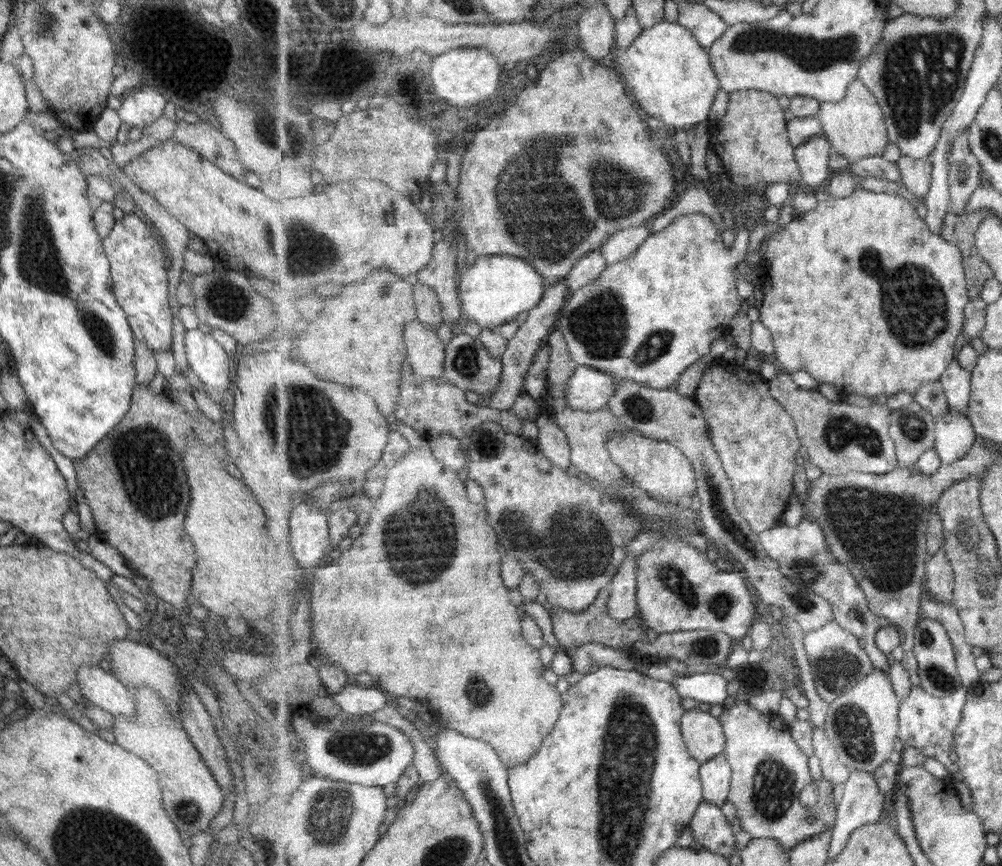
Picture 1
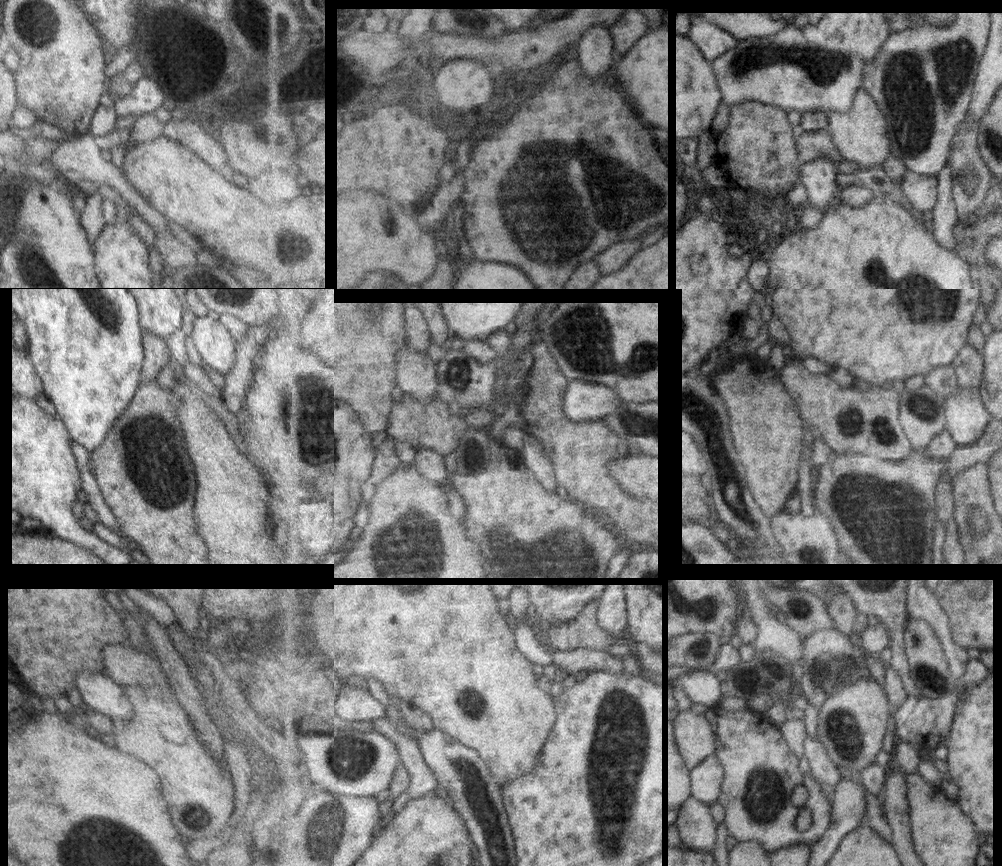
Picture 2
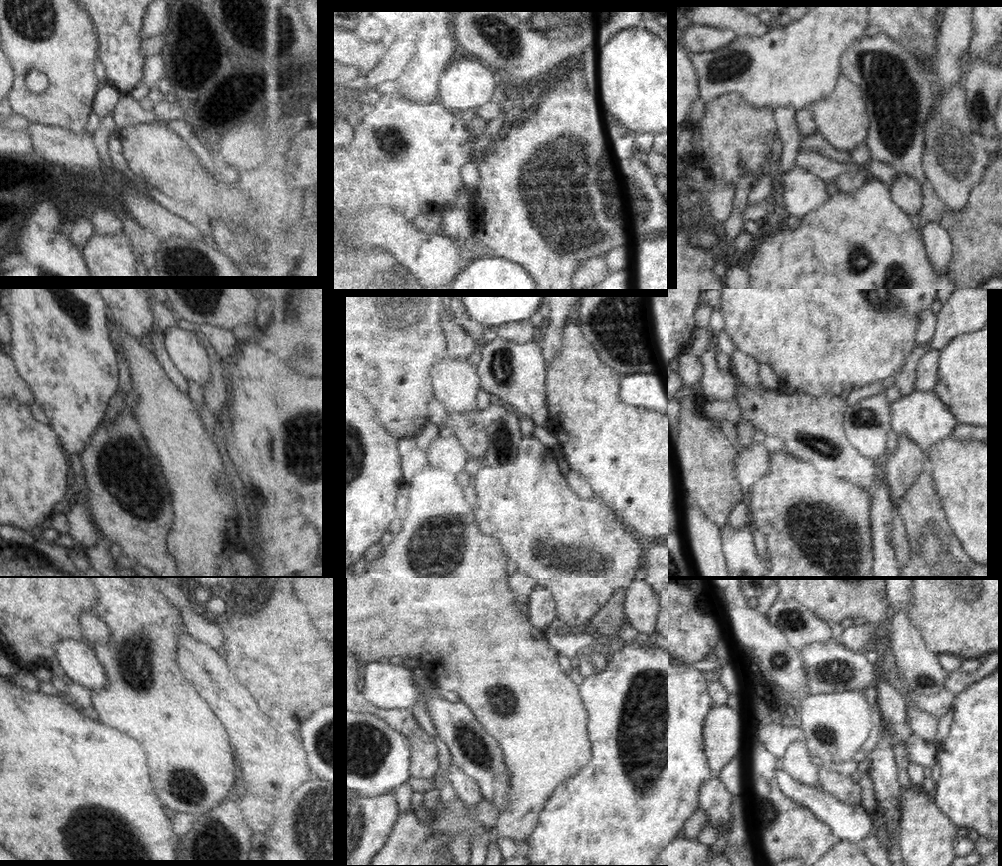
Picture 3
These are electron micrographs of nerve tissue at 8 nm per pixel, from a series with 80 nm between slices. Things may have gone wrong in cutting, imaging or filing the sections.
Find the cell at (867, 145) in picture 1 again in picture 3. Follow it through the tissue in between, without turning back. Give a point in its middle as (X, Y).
(842, 119)

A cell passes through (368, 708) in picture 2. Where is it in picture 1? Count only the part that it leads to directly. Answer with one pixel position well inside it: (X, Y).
(358, 701)

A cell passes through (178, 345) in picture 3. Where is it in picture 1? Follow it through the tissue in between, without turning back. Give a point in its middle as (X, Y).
(205, 358)

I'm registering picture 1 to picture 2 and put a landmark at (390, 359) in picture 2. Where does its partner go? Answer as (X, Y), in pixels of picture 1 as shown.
(401, 346)

